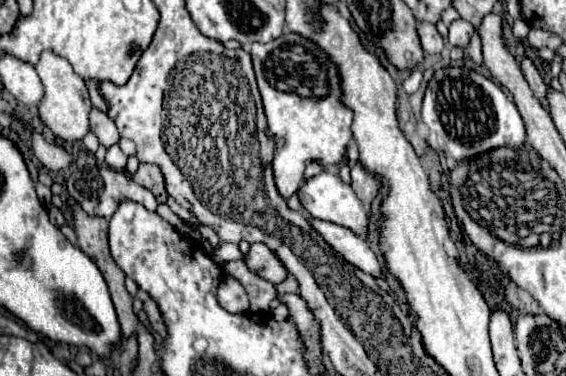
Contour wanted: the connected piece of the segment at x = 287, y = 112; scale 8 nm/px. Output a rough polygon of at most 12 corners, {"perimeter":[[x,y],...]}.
{"perimeter":[[297,33],[251,59],[275,183],[343,161],[353,111],[337,65]]}

